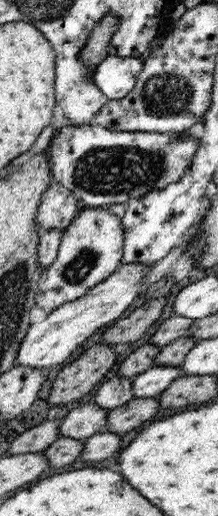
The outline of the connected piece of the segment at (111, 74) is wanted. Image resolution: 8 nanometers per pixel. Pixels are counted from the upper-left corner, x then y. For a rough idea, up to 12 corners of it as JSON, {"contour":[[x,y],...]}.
{"contour":[[108,56],[93,81],[106,99],[135,86],[142,58]]}

